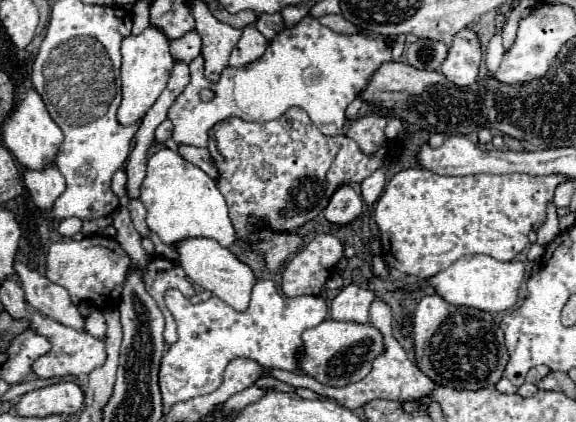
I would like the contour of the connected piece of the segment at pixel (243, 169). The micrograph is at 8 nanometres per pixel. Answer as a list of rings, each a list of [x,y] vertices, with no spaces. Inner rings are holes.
[[[292,107],[280,119],[268,123],[246,123],[238,117],[220,121],[208,133],[208,151],[218,169],[216,185],[230,209],[230,221],[236,229],[236,241],[246,247],[252,247],[250,233],[254,233],[254,229],[274,229],[274,233],[294,233],[308,221],[316,219],[330,203],[330,197],[334,195],[334,189],[338,189],[338,185],[360,183],[374,169],[384,165],[384,159],[388,159],[390,155],[390,143],[386,141],[384,145],[380,145],[378,151],[370,157],[362,155],[352,139],[342,135],[338,137],[322,135],[314,127],[304,109]]]

